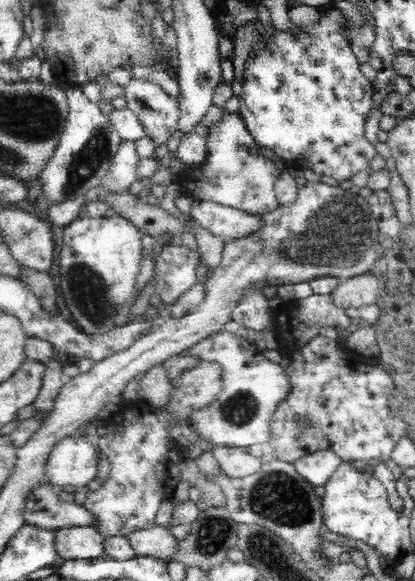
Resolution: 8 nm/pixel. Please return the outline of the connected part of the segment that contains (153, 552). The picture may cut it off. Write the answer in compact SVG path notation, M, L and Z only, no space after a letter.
M152 526L151 528L137 529L128 534L127 539L139 556L149 556L165 563L172 561L178 552L180 539L171 533L171 527Z

